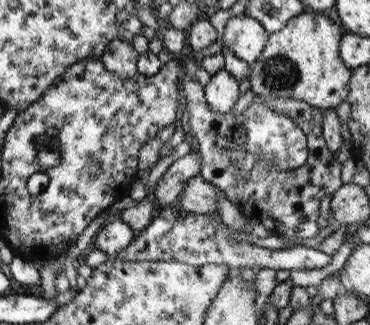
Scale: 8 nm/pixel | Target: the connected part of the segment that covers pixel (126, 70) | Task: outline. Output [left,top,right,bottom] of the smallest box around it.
[101,39,139,79]

